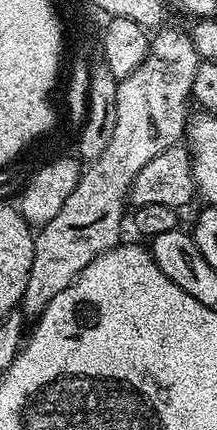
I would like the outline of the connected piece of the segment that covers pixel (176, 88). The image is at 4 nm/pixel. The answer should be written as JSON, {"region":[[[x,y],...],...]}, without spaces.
{"region":[[[159,28],[155,32],[159,33],[150,37],[150,49],[140,67],[118,82],[116,127],[108,147],[104,147],[104,155],[81,170],[75,190],[56,217],[37,230],[32,271],[20,306],[27,319],[37,319],[48,303],[72,284],[92,259],[123,240],[122,220],[128,217],[128,198],[136,175],[147,163],[152,163],[160,151],[183,140],[188,120],[186,104],[189,106],[192,101],[192,79],[200,58],[189,32],[166,28]]]}

